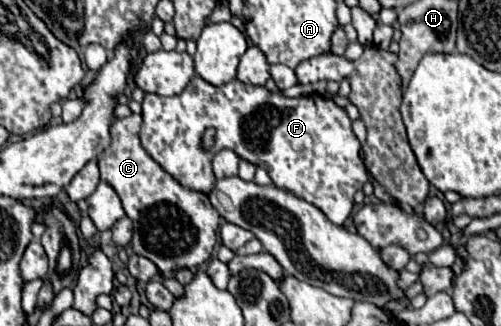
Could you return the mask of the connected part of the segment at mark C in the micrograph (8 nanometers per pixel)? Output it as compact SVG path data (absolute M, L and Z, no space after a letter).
M141 116L117 118L111 126L111 146L101 152L99 170L101 180L113 186L123 202L125 214L133 224L131 248L135 254L149 258L161 274L171 274L181 268L197 268L211 258L217 242L219 214L213 210L209 198L203 192L181 186L169 176L141 146L139 142Z

